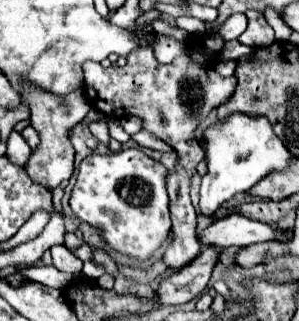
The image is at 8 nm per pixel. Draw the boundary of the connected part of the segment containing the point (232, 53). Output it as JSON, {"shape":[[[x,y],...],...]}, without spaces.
{"shape":[[[238,41],[236,43],[226,43],[224,49],[222,49],[222,57],[224,59],[240,59],[242,55],[250,55],[250,51],[252,51],[252,47],[246,47]]]}

